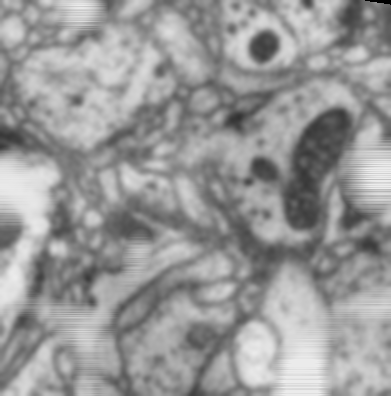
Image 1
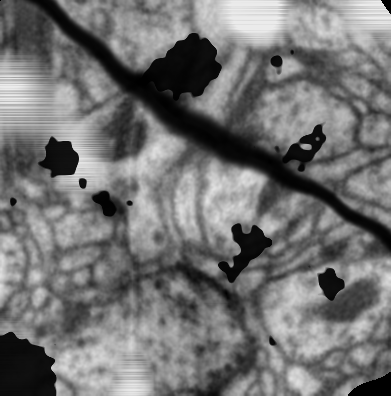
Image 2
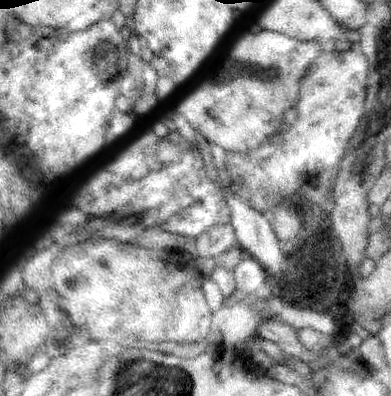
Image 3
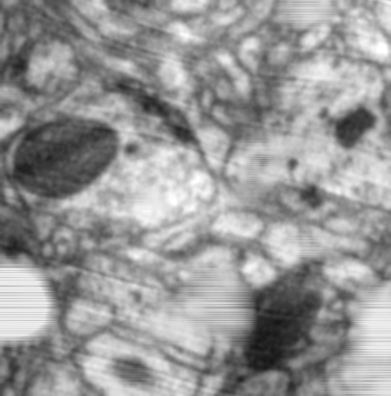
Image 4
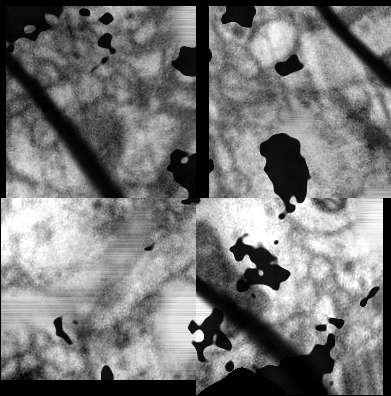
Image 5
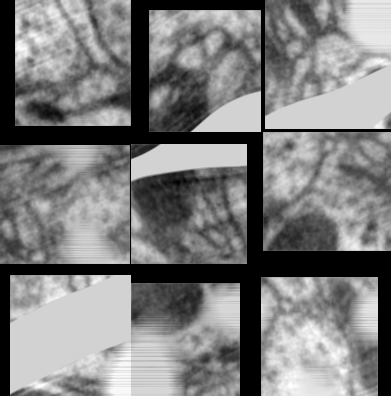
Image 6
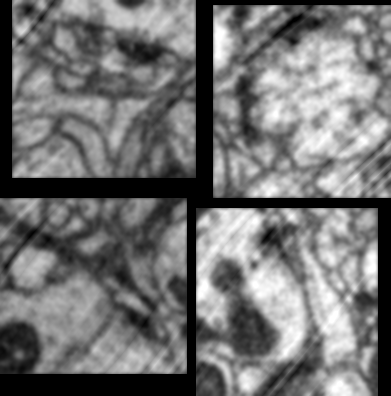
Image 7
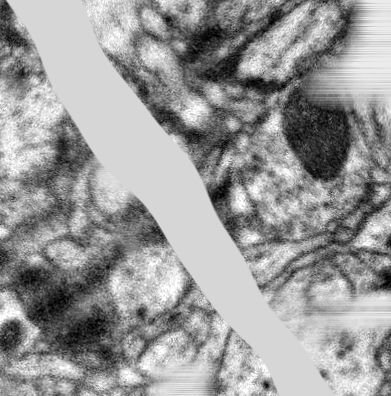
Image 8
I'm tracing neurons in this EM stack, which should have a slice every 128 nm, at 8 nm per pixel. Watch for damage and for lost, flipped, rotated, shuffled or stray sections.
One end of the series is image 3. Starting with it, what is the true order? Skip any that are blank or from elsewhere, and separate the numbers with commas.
3, 6, 4, 8, 2, 7, 1, 5

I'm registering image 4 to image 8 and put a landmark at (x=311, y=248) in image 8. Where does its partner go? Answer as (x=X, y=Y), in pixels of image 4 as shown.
(x=208, y=152)

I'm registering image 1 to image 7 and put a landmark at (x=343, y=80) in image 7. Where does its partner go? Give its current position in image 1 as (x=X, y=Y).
(x=87, y=59)

